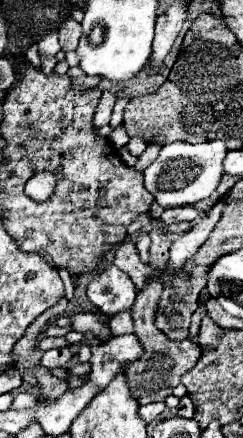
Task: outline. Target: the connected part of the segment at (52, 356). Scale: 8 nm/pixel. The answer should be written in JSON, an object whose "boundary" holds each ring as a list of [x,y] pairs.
{"boundary":[[[54,348],[54,350],[48,350],[48,352],[44,352],[44,356],[42,356],[40,364],[52,370],[52,368],[58,368],[58,366],[64,366],[64,364],[68,364],[68,360],[70,360],[70,358],[72,358],[72,352],[70,352],[70,348]]]}

